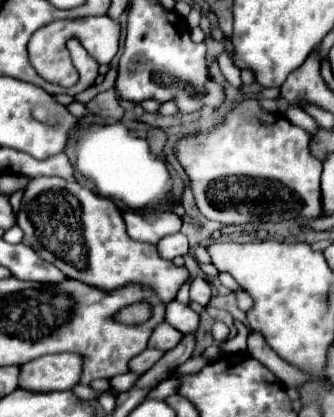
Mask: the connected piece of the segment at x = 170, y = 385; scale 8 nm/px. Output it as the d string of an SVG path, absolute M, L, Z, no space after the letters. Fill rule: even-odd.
M170 377L152 389L148 396L151 399L164 400L166 397L175 394L179 386L180 381L175 377Z

